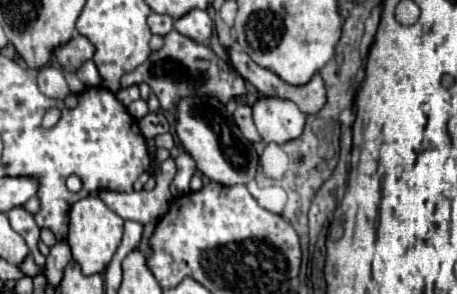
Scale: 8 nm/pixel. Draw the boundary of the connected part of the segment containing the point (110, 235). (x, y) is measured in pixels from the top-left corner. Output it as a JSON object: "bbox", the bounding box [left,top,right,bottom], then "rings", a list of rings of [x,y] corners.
{"bbox":[68,197,124,275],"rings":[[[84,197],[76,201],[70,209],[68,225],[68,245],[72,249],[72,259],[82,267],[84,275],[104,273],[112,255],[116,253],[124,231],[124,219],[110,211],[100,197]]]}

